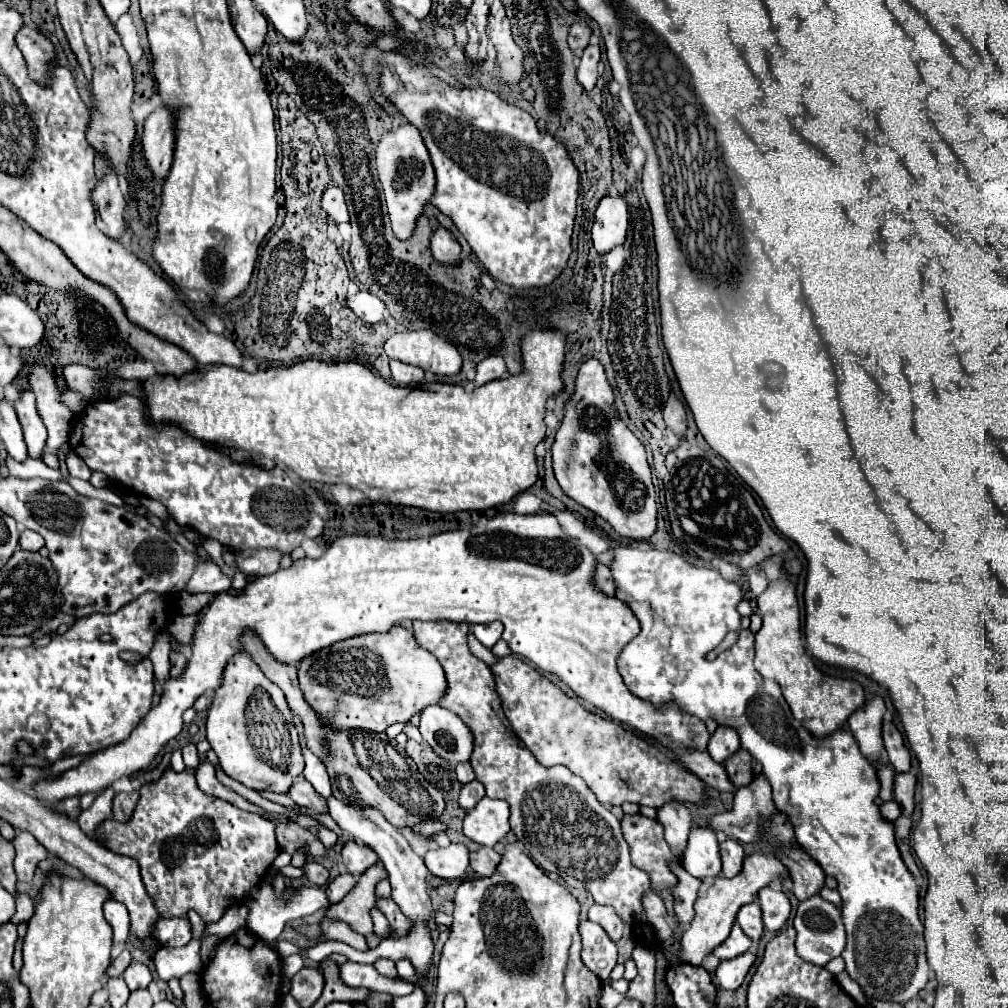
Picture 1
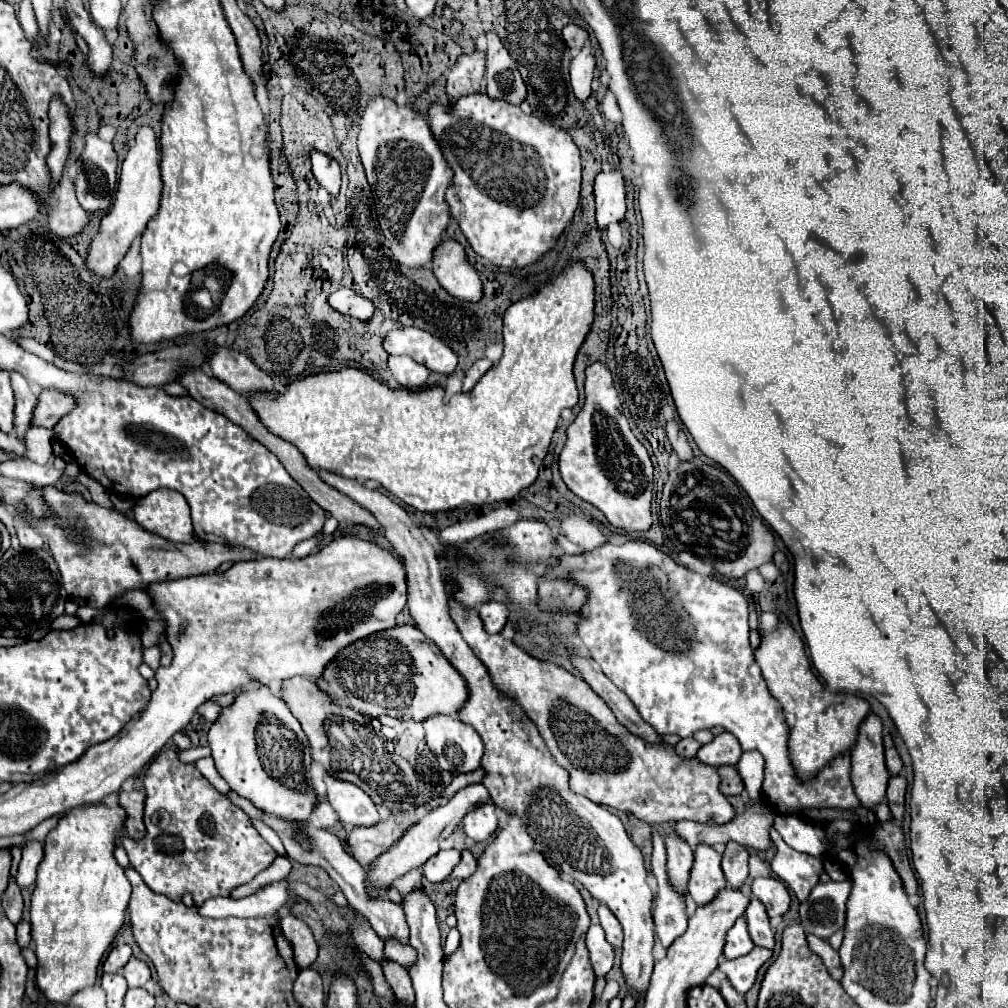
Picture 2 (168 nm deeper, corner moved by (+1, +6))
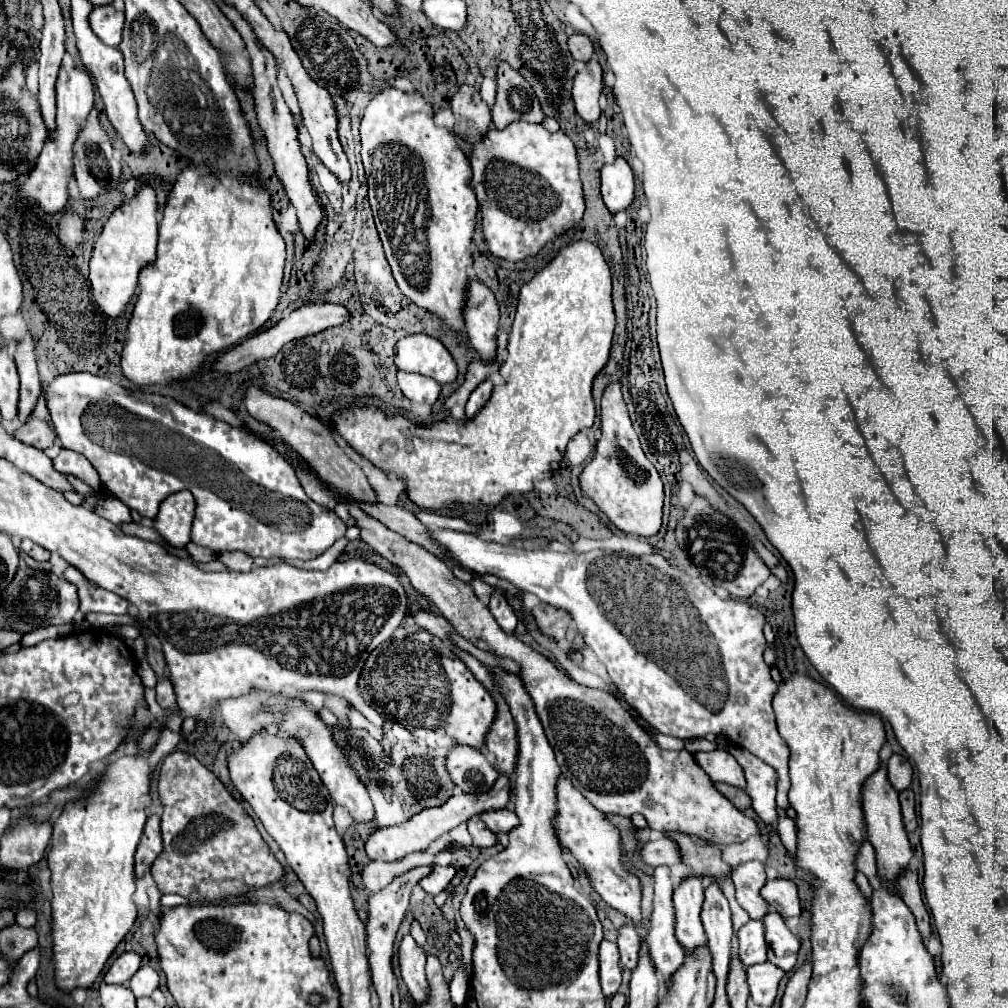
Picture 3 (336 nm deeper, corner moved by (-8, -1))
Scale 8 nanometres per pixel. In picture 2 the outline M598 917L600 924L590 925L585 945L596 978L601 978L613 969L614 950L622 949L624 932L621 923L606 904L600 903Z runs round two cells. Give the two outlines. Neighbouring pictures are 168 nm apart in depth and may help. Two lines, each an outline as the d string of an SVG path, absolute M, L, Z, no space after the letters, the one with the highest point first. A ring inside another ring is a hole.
M600 903L598 917L600 918L600 925L605 931L607 942L611 944L614 950L622 949L624 932L615 914L609 910L606 904Z
M600 924L590 925L586 934L585 945L589 951L589 959L596 978L606 977L613 969L614 949L607 942L605 931Z

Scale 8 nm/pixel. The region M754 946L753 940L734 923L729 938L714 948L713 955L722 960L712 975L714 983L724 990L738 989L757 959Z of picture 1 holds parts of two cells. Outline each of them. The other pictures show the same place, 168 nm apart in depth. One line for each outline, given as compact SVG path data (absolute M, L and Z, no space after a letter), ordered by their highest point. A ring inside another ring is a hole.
M734 923L730 931L729 938L726 938L722 945L716 946L713 955L720 960L730 960L730 958L738 957L739 954L754 948L753 940L744 934L737 923Z
M752 948L745 953L739 954L738 957L721 961L715 970L716 972L712 975L714 983L724 990L734 991L738 989L742 985L746 974L748 974L748 970L751 969L750 967L754 965L757 959L755 951Z

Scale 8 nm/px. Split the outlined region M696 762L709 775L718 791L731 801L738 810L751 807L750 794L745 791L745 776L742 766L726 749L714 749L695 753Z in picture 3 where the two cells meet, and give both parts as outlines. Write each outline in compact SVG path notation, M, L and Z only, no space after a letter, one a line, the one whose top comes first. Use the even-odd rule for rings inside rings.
M714 749L708 752L695 753L696 762L709 775L713 783L728 783L745 789L746 781L742 766L726 749Z
M717 782L718 791L723 792L723 795L731 801L738 810L744 810L751 807L750 794L746 793L745 789L734 787L728 783Z

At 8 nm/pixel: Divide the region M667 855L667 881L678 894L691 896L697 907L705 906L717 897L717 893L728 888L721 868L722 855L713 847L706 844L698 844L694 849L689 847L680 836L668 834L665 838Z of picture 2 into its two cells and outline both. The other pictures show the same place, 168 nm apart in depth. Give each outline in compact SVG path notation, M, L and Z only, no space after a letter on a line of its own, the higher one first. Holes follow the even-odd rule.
M668 834L665 838L667 855L667 881L678 894L685 896L688 889L690 870L694 864L694 849L680 836Z
M698 844L694 848L694 864L690 870L687 894L697 907L709 904L717 897L717 893L728 888L721 862L722 855L713 847Z

